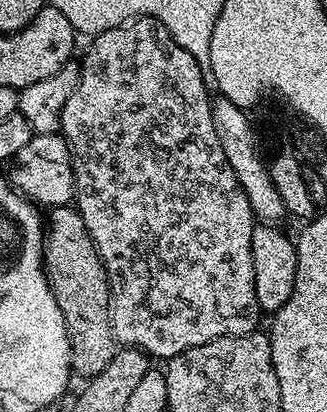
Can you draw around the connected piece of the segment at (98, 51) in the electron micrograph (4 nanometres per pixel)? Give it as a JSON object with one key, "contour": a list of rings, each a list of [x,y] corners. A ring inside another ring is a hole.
{"contour":[[[140,17],[127,24],[117,25],[115,29],[97,34],[91,41],[94,42],[86,58],[80,61],[76,91],[72,91],[68,103],[64,103],[60,132],[69,143],[74,159],[74,191],[78,214],[84,219],[84,227],[98,248],[98,254],[102,256],[110,280],[110,322],[114,328],[115,342],[122,347],[141,349],[154,359],[169,359],[218,337],[244,336],[255,332],[259,328],[260,316],[252,271],[252,231],[256,218],[248,203],[248,195],[236,179],[236,171],[232,171],[224,155],[224,147],[220,147],[220,139],[216,139],[212,97],[206,94],[203,66],[198,65],[196,59],[184,51],[184,47],[177,45],[170,38],[169,31],[153,17]]]}

